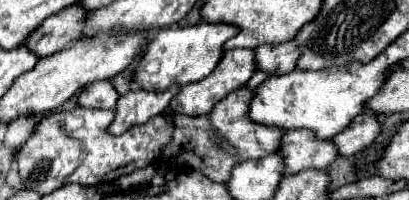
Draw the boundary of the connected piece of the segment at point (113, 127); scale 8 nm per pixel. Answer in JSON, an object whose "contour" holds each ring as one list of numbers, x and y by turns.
{"contour":[[171,86,163,94,151,94,145,90,129,90,125,96,119,96,115,108,115,120,109,124,109,134,123,134,135,124,145,124,153,116,159,116,167,110,169,100,179,92,179,86]]}

